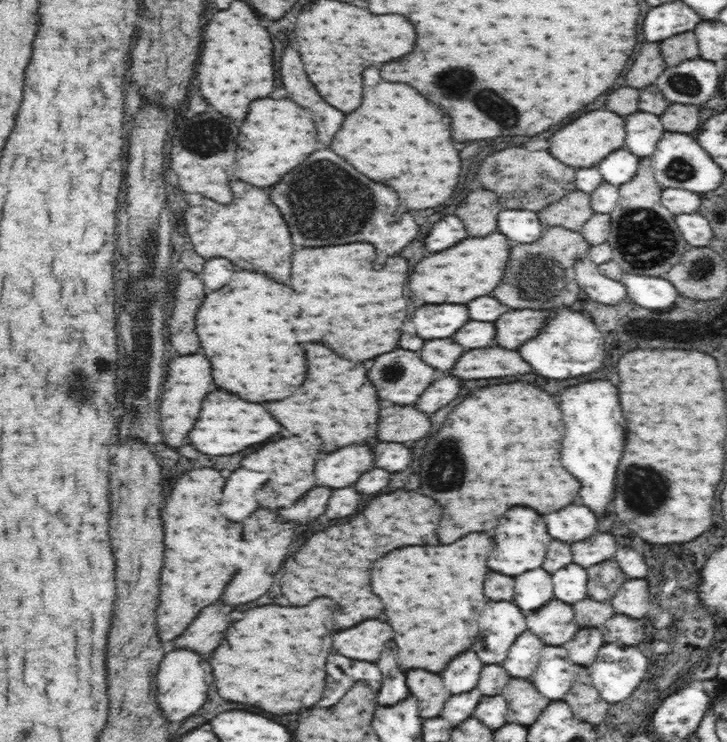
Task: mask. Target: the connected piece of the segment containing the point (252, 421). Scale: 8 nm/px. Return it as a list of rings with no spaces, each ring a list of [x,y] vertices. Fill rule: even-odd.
[[[214,390],[214,392],[210,392],[210,396],[204,398],[200,416],[194,426],[196,428],[192,428],[192,432],[188,434],[192,446],[196,450],[200,450],[202,454],[210,454],[210,456],[242,452],[256,444],[268,442],[282,430],[282,426],[270,416],[270,412],[264,408],[264,404],[246,402],[226,390]]]

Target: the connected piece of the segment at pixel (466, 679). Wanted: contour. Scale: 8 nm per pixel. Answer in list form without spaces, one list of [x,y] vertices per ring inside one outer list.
[[[464,652],[450,660],[450,664],[440,672],[440,676],[452,694],[462,694],[464,690],[476,688],[482,666],[484,664],[476,656],[476,652]]]

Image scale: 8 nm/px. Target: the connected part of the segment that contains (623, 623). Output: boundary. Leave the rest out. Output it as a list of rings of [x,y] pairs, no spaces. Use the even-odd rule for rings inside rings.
[[[616,614],[600,626],[600,632],[605,643],[620,642],[626,646],[636,646],[644,640],[644,623],[624,614]]]

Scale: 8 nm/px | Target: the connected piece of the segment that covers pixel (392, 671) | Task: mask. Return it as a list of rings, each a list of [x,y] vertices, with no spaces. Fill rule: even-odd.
[[[392,640],[384,646],[384,652],[382,652],[382,656],[376,664],[378,664],[378,668],[382,670],[382,676],[384,676],[378,700],[386,706],[404,700],[408,696],[408,686],[406,686],[404,672],[398,668],[396,644]]]

